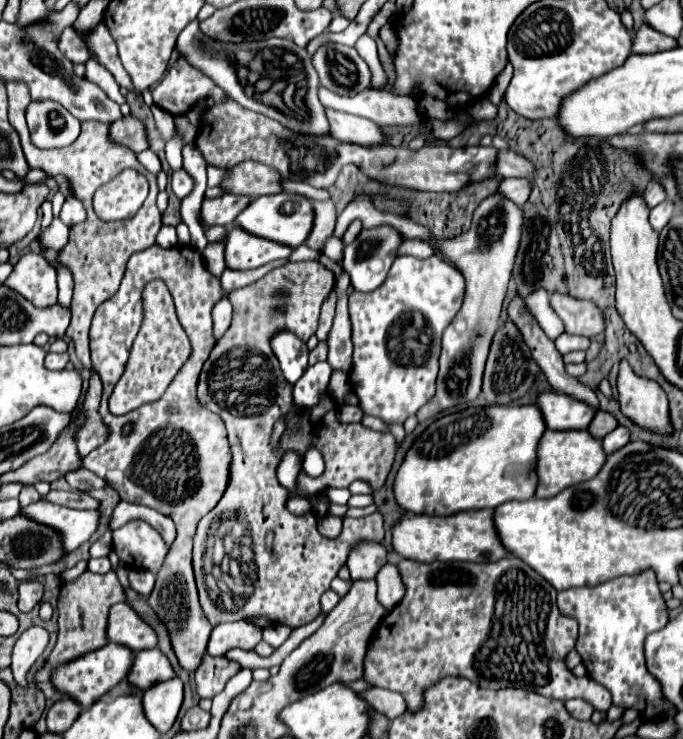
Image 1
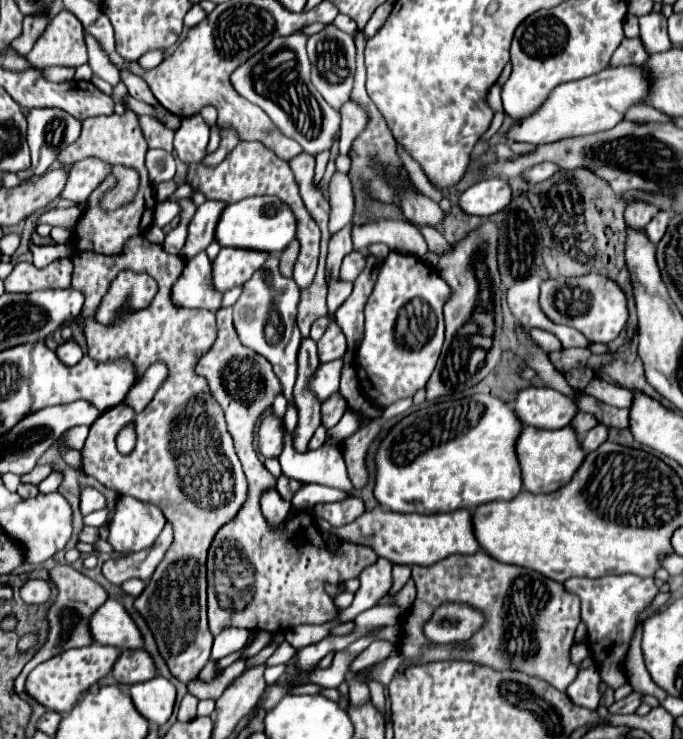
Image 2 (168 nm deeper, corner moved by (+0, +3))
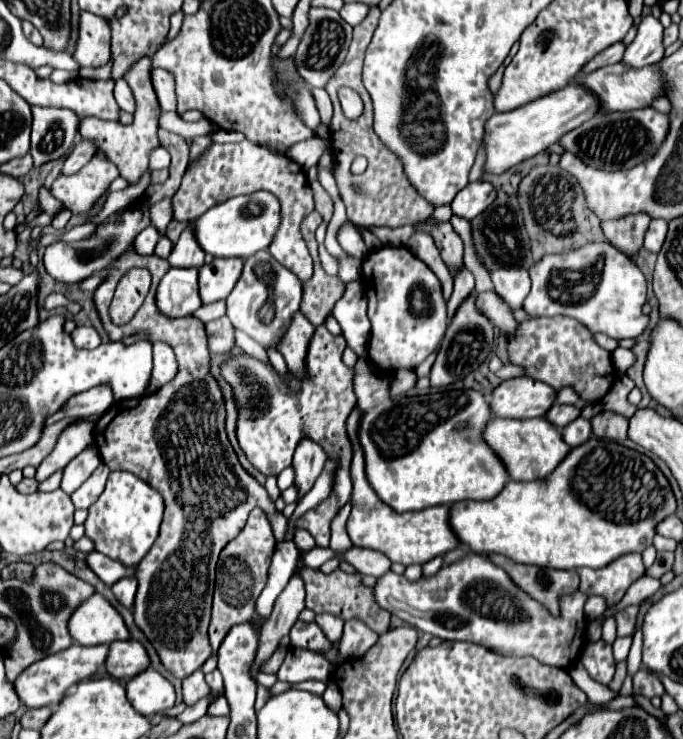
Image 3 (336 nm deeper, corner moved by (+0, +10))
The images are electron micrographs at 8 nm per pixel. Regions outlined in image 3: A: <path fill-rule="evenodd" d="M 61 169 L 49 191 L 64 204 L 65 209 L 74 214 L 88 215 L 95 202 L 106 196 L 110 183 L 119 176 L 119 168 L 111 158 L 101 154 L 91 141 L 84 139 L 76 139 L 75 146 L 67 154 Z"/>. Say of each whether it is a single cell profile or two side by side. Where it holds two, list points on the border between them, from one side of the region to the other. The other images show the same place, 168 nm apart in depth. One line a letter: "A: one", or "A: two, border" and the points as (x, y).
A: two, border (98, 151), (76, 172), (68, 175), (60, 174)

